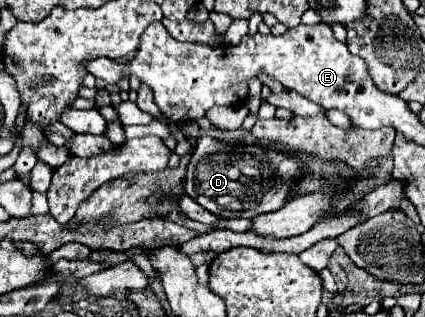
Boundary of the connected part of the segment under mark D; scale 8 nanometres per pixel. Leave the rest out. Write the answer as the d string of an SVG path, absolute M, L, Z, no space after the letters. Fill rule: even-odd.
M208 135L192 139L190 143L194 149L186 169L184 191L218 217L252 219L254 215L276 211L288 201L288 191L300 177L294 159L278 151L250 145L228 145Z

